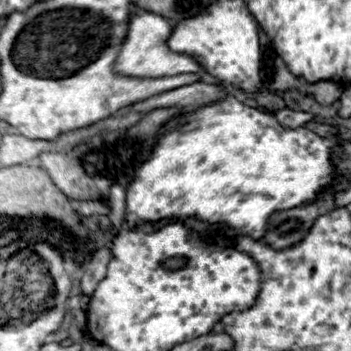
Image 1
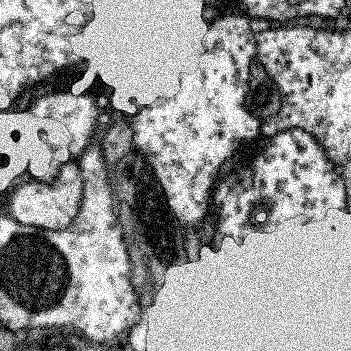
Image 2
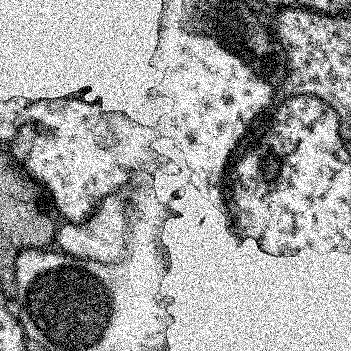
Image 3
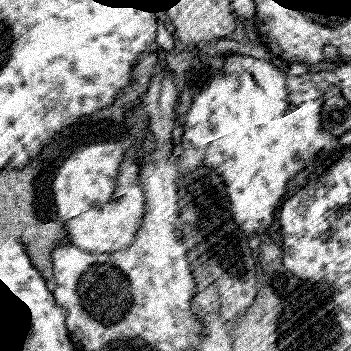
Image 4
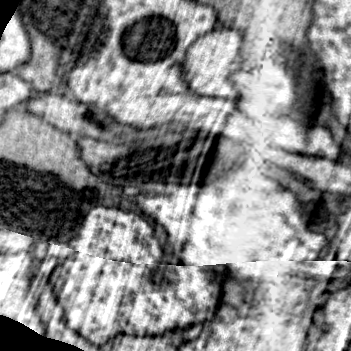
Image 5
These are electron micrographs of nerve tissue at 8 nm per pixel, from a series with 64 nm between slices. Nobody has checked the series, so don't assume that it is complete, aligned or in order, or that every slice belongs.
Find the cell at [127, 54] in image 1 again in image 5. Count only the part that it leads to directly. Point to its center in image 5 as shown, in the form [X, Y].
[209, 60]

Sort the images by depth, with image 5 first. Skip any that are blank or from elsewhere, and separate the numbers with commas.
5, 4, 2, 1, 3

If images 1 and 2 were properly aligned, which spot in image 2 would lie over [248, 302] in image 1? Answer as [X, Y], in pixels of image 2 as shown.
[322, 140]

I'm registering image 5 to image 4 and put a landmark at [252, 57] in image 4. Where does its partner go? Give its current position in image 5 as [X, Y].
[350, 268]

